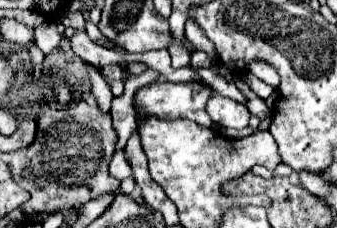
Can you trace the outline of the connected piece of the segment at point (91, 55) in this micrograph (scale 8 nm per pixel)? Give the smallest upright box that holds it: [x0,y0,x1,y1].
[71,30,141,66]

